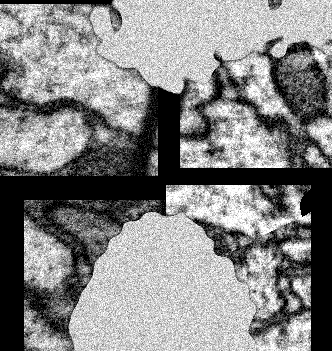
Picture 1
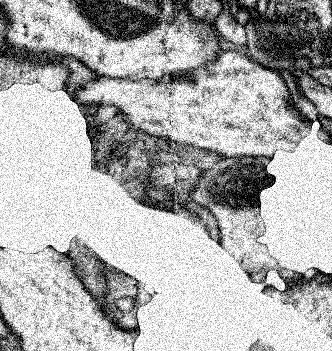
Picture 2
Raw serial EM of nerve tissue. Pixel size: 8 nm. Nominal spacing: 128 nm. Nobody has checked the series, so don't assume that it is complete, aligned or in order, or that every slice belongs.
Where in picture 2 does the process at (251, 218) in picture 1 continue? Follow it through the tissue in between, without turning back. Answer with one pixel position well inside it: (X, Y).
(239, 109)

